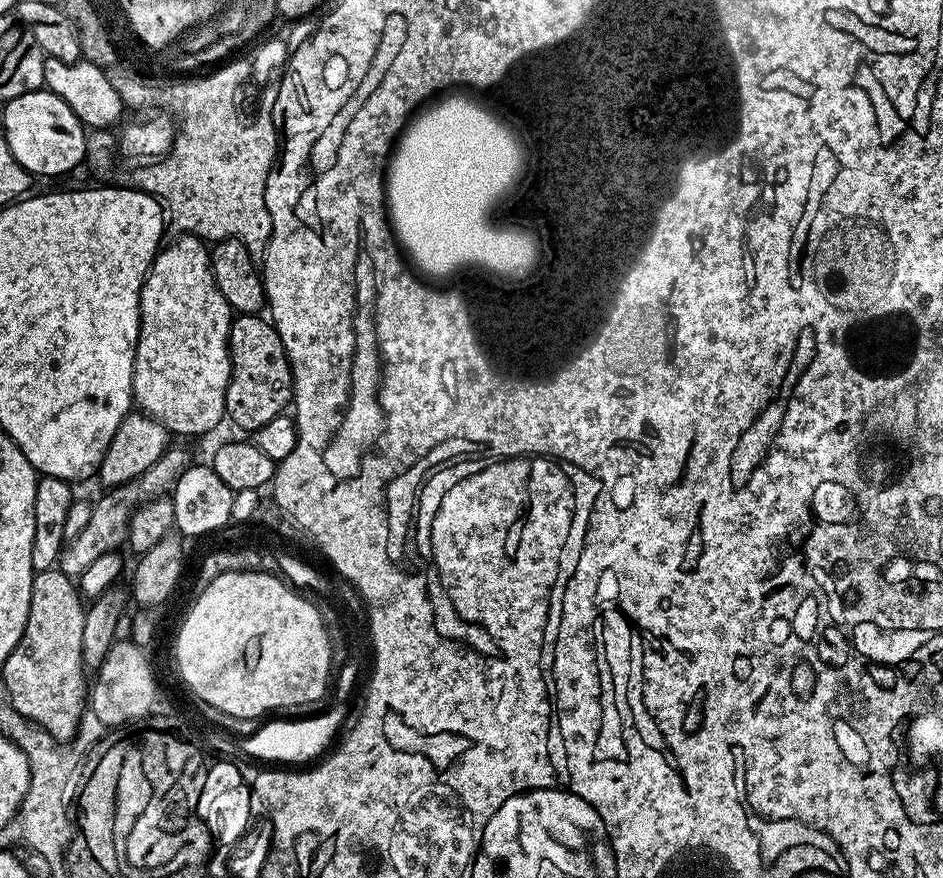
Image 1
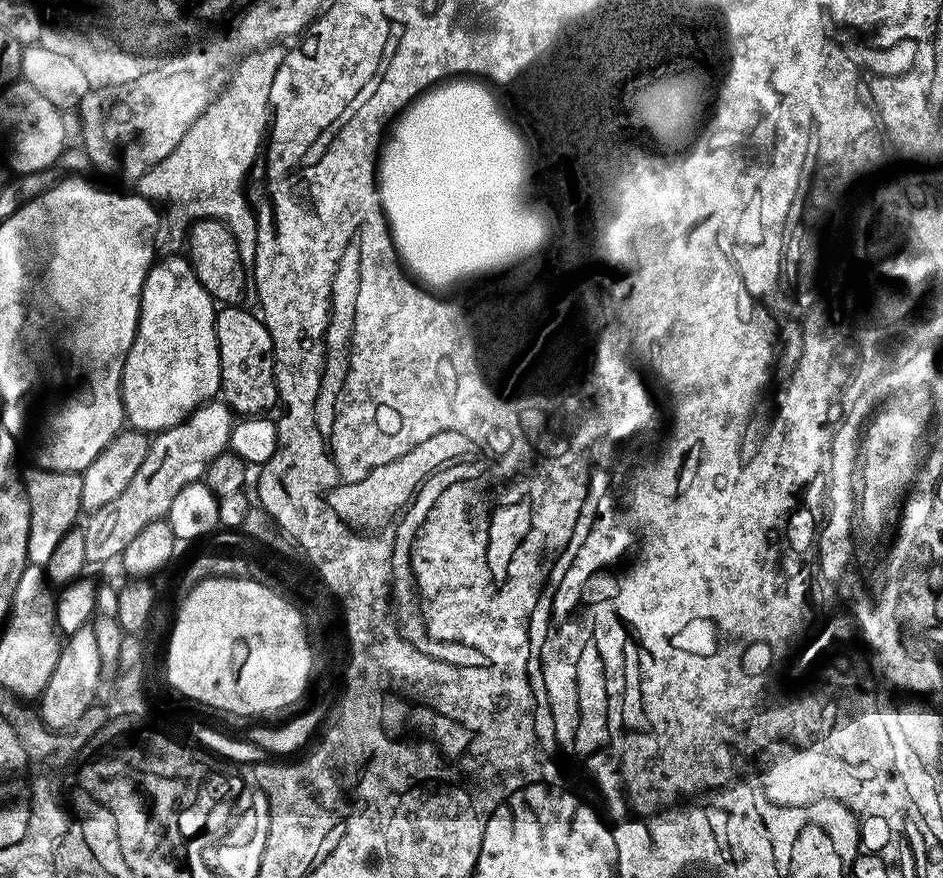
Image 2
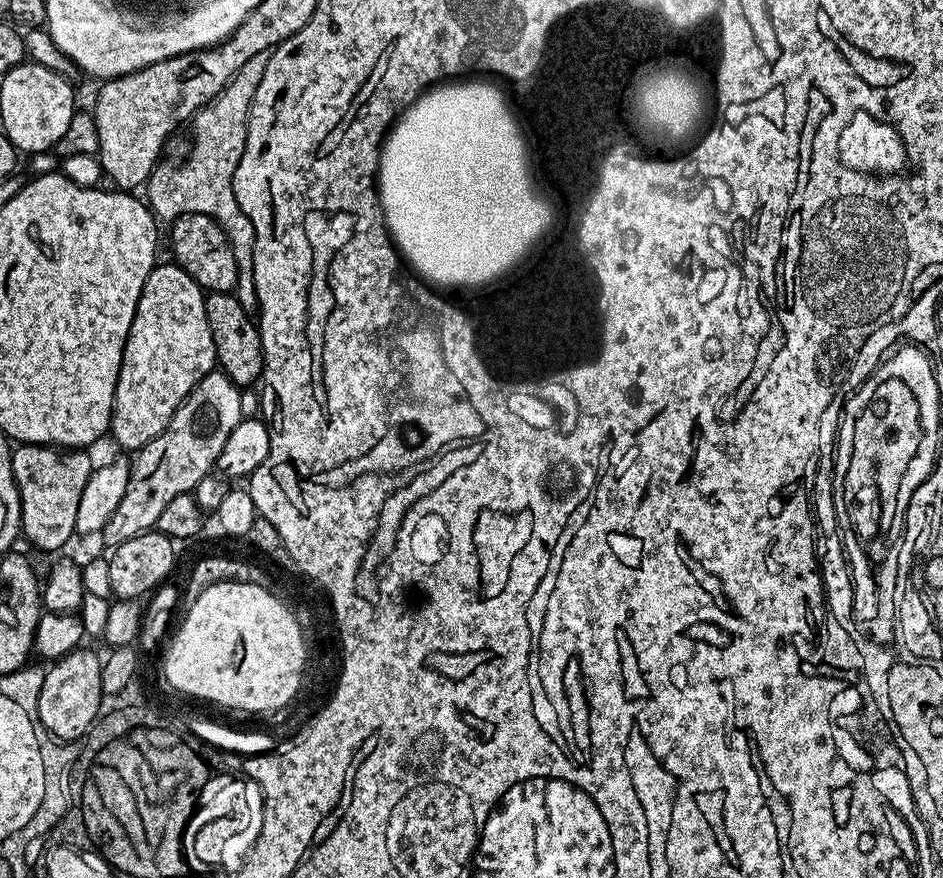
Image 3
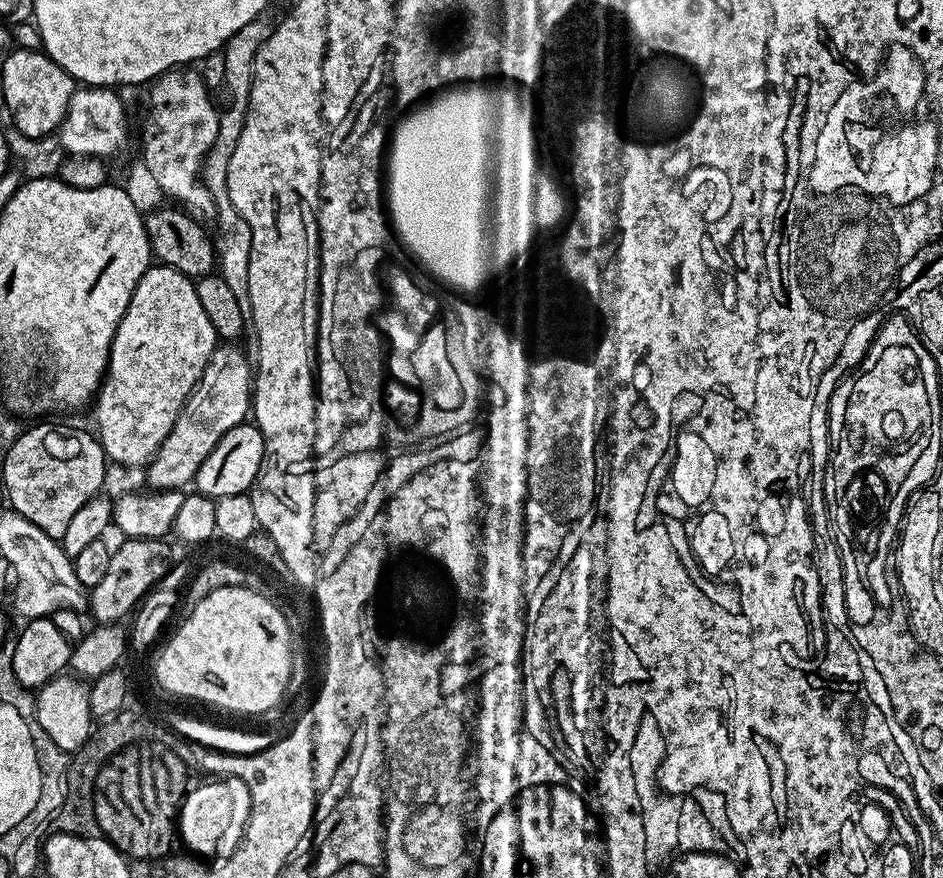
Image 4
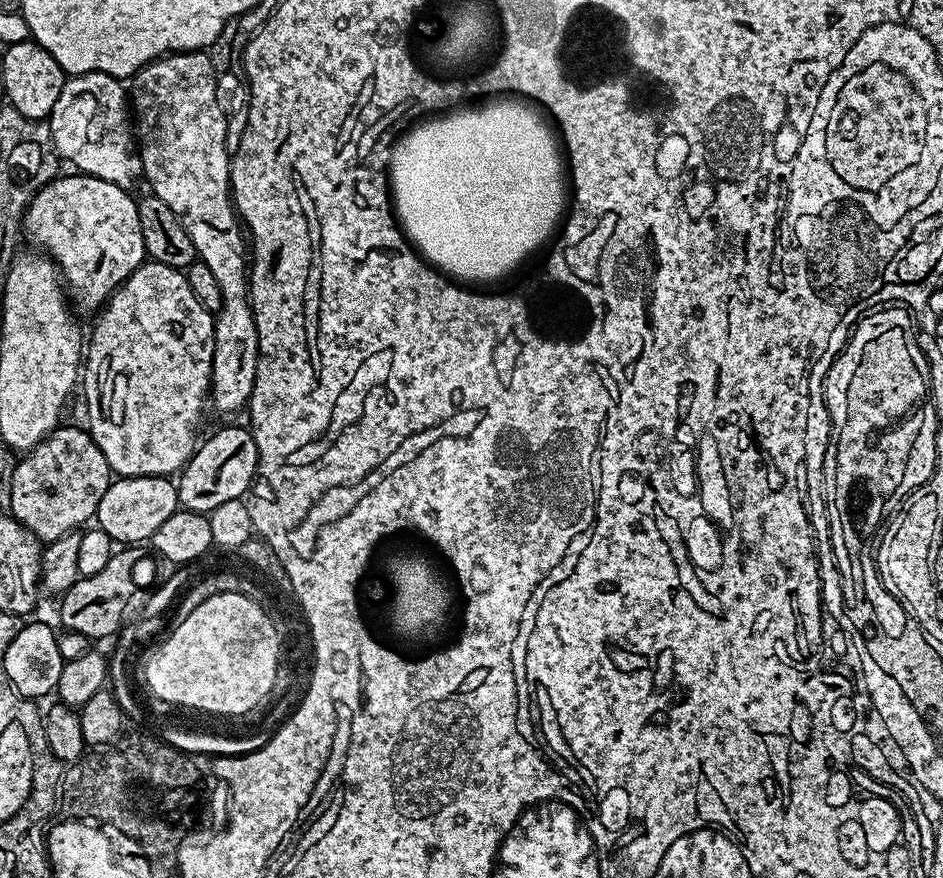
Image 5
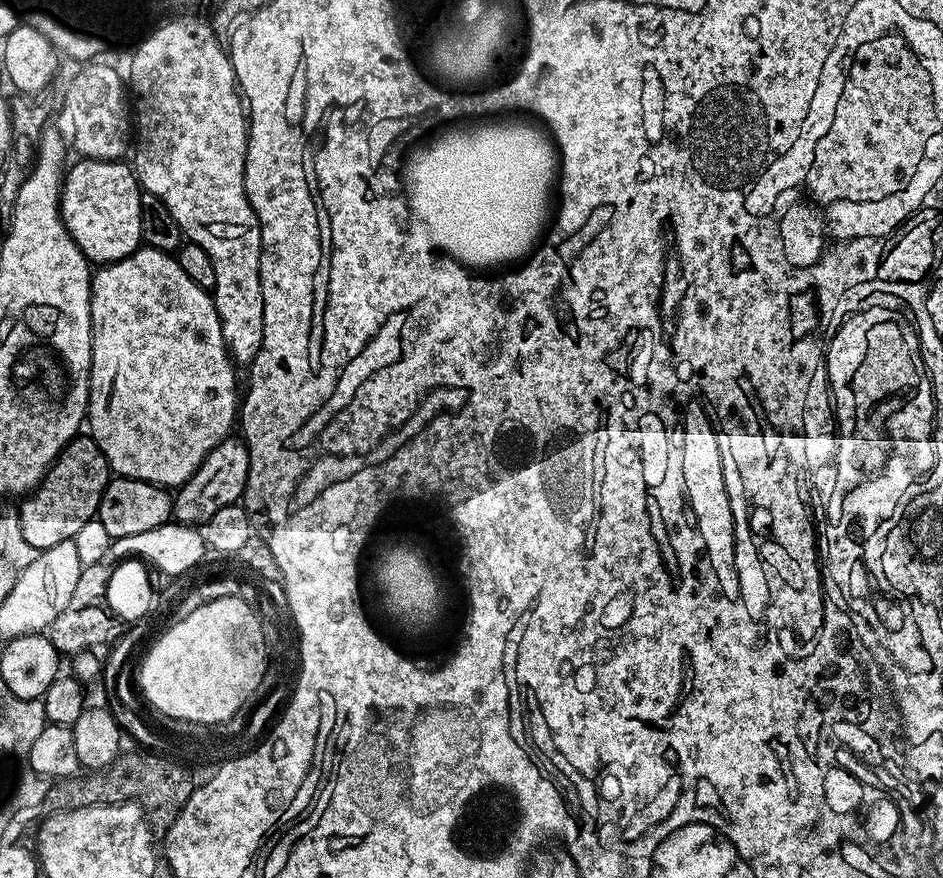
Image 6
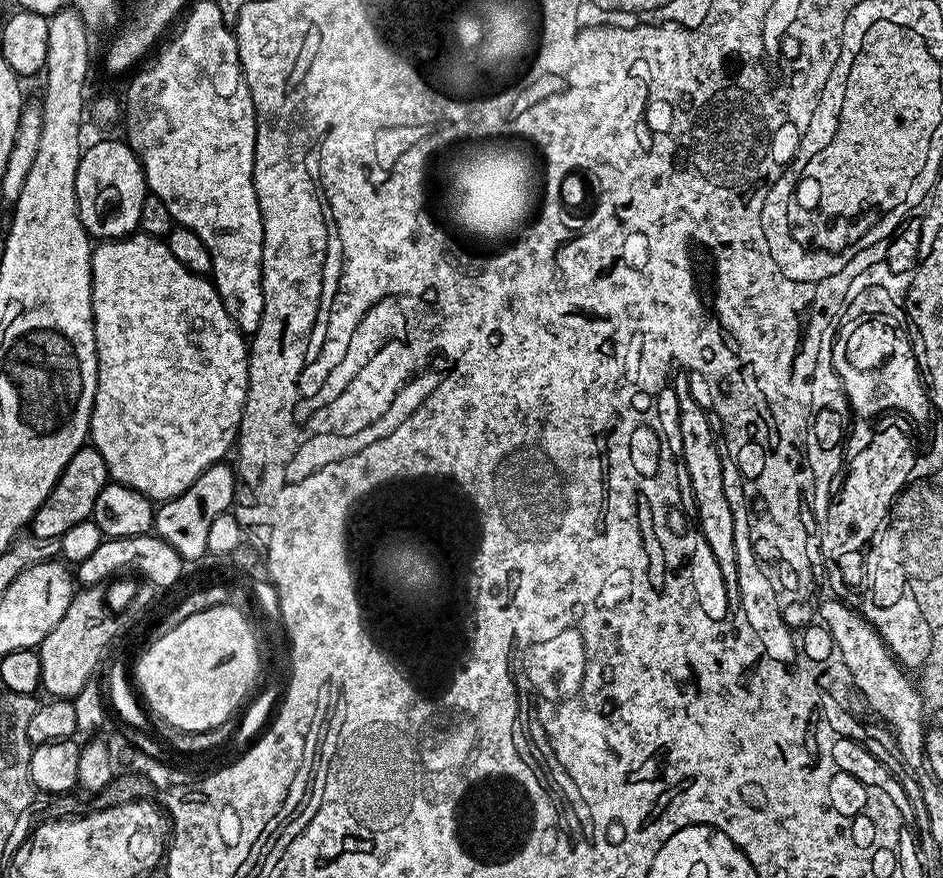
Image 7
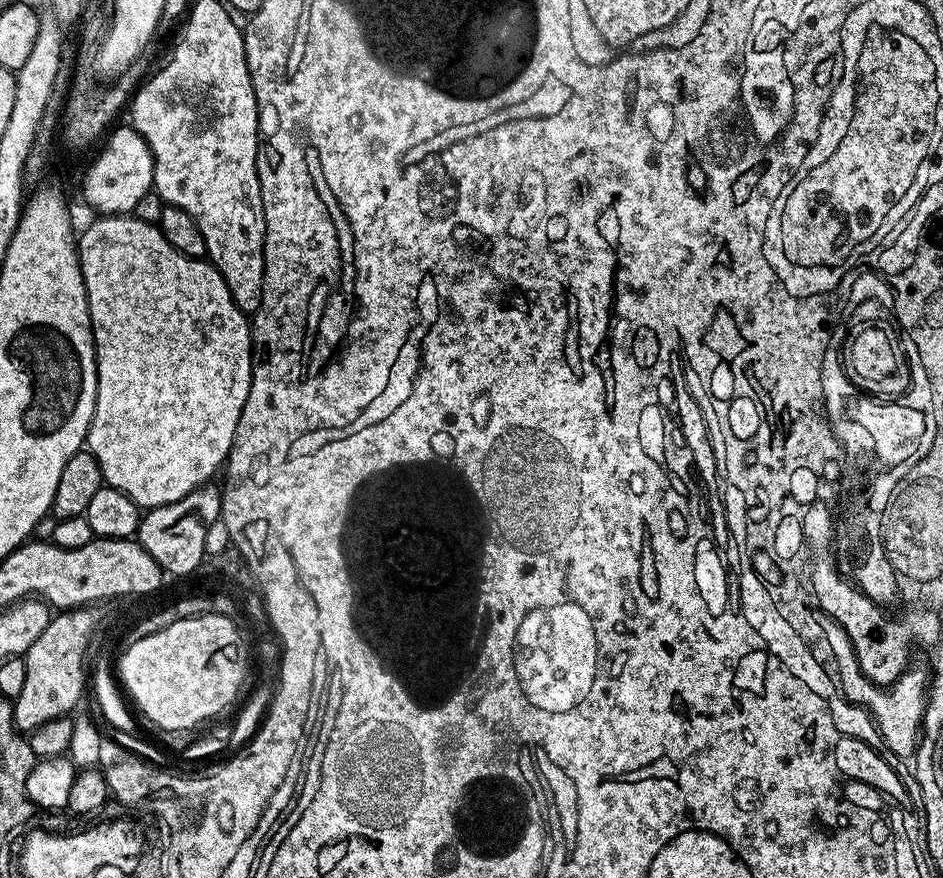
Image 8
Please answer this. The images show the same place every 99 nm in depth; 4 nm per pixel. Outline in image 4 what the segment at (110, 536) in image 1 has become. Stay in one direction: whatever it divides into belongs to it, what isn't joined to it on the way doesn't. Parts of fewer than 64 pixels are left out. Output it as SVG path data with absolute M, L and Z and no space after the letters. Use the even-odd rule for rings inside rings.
M236 342L217 343L210 354L210 362L196 383L196 389L188 395L188 401L178 414L166 442L158 449L146 465L148 488L152 490L184 490L195 481L198 466L206 462L210 450L218 446L226 430L245 423L252 407L254 368L250 356Z

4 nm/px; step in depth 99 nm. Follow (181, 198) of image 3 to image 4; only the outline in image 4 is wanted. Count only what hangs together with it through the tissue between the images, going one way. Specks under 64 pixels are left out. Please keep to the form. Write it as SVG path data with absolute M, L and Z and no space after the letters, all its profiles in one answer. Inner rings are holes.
M257 18L250 21L246 26L242 26L242 30L238 30L238 34L234 34L224 44L222 49L224 84L228 87L228 96L232 99L232 105L219 113L220 129L212 148L208 155L204 157L202 169L203 184L213 196L213 202L216 203L214 224L220 227L218 248L222 255L218 260L218 272L229 284L230 290L234 290L234 299L237 300L238 306L246 318L251 317L252 314L250 310L250 242L252 241L252 231L246 222L246 218L242 218L242 214L238 214L238 210L230 202L230 194L226 190L226 169L230 166L230 154L234 154L234 146L242 134L244 114L248 111L248 99L252 89L256 55L266 42L266 38L270 38L274 27L273 21L264 19Z

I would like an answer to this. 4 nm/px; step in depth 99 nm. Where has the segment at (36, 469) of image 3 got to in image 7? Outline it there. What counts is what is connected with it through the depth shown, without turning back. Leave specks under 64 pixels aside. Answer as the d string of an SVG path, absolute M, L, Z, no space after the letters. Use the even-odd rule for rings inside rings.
M91 446L79 448L66 462L58 482L50 490L46 502L38 506L38 510L32 515L30 532L33 536L41 536L47 540L60 540L68 530L73 529L78 523L91 517L94 510L94 502L98 502L98 494L102 494L104 485L109 483L108 467L102 458L102 454Z

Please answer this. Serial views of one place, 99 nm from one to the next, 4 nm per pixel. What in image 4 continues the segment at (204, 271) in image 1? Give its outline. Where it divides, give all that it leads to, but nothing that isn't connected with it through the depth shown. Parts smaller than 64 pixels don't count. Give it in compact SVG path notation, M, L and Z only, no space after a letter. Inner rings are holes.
M163 266L149 267L148 273L138 282L130 298L130 306L112 339L108 355L108 371L100 390L94 397L96 404L95 435L104 447L105 457L128 468L147 465L162 442L170 434L178 414L188 401L188 395L196 389L210 362L210 354L216 349L218 337L206 310L198 302L195 283L178 270Z

